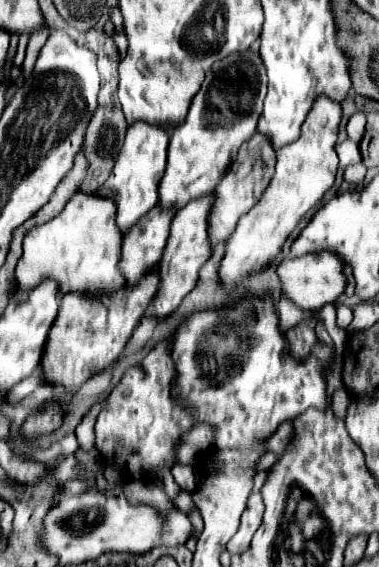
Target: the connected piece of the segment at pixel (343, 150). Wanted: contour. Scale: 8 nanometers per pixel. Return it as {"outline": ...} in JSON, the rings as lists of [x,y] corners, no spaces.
{"outline":[[[345,140],[341,144],[337,144],[337,154],[339,154],[339,162],[341,166],[349,166],[349,164],[357,164],[361,160],[361,154],[359,154],[359,146],[351,140]]]}

